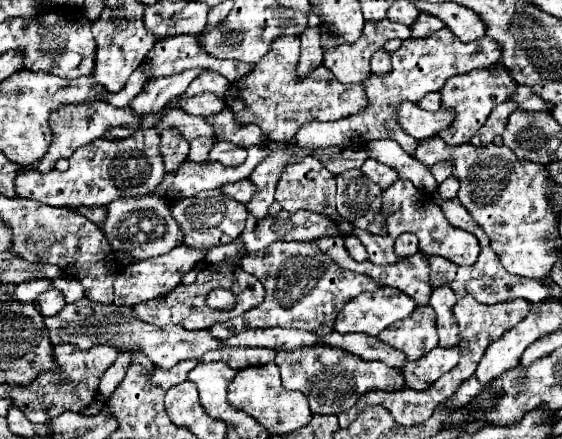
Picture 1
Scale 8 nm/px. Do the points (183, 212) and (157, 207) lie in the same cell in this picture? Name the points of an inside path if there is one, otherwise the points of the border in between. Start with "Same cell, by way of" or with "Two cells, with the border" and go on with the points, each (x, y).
Two cells, with the border (172, 204), (172, 216), (174, 216), (176, 222), (178, 222), (180, 228), (182, 229), (182, 232), (184, 233), (183, 243)

